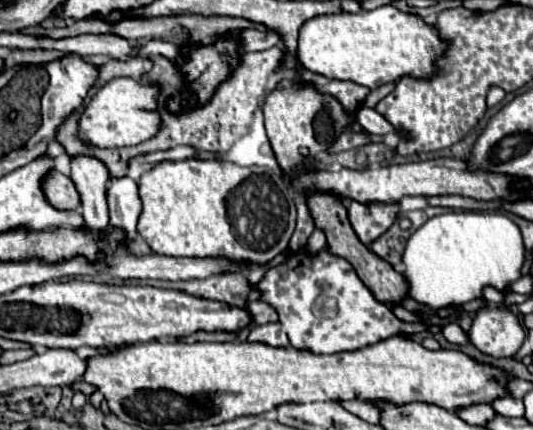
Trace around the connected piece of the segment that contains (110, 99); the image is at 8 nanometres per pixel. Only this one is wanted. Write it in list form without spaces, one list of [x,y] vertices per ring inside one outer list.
[[[113,78],[85,106],[85,112],[79,118],[79,138],[87,146],[95,148],[121,148],[135,146],[149,140],[159,130],[157,114],[157,94],[159,88],[147,82],[137,82],[133,78]]]

